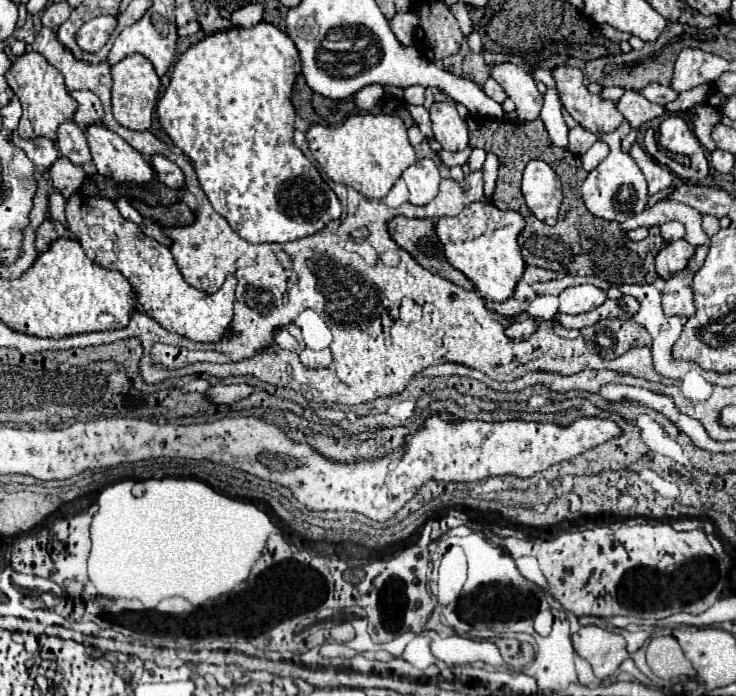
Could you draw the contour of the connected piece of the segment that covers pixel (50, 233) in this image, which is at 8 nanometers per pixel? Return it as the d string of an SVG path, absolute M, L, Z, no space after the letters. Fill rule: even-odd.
M45 220L43 228L39 228L39 236L37 236L39 252L47 252L51 242L57 238L69 238L67 228L63 224L59 224L57 220Z

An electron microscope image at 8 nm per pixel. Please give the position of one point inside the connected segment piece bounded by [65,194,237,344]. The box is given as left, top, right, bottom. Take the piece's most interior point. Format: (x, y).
(149, 266)

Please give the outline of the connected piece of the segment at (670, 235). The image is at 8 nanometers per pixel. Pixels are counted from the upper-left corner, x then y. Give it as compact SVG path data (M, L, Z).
M675 220L663 222L659 226L659 230L661 230L661 236L663 236L665 242L675 242L675 240L679 240L679 238L685 236L685 226L681 222L675 222Z

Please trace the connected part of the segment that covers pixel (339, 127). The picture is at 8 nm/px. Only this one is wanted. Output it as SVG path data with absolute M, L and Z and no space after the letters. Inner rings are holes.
M387 114L349 116L343 124L335 124L335 126L313 124L307 130L307 140L309 140L309 150L311 150L313 158L317 160L317 164L323 168L323 172L333 182L351 186L351 188L355 188L357 192L361 192L369 200L385 198L387 192L391 190L391 186L401 178L401 172L417 160L415 158L415 150L413 150L409 138L407 138L407 128L405 128L403 120L397 118L397 116L387 116Z

